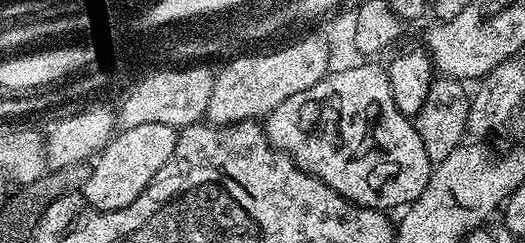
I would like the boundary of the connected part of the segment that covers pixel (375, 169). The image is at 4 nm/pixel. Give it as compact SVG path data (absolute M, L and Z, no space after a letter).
M376 63L352 65L349 69L329 72L314 87L290 95L286 103L278 103L263 122L268 142L282 153L287 153L292 162L311 177L324 181L326 187L338 191L346 200L362 207L381 211L399 210L418 199L430 179L434 164L426 155L422 139L418 137L413 122L394 107L390 95L390 79Z

